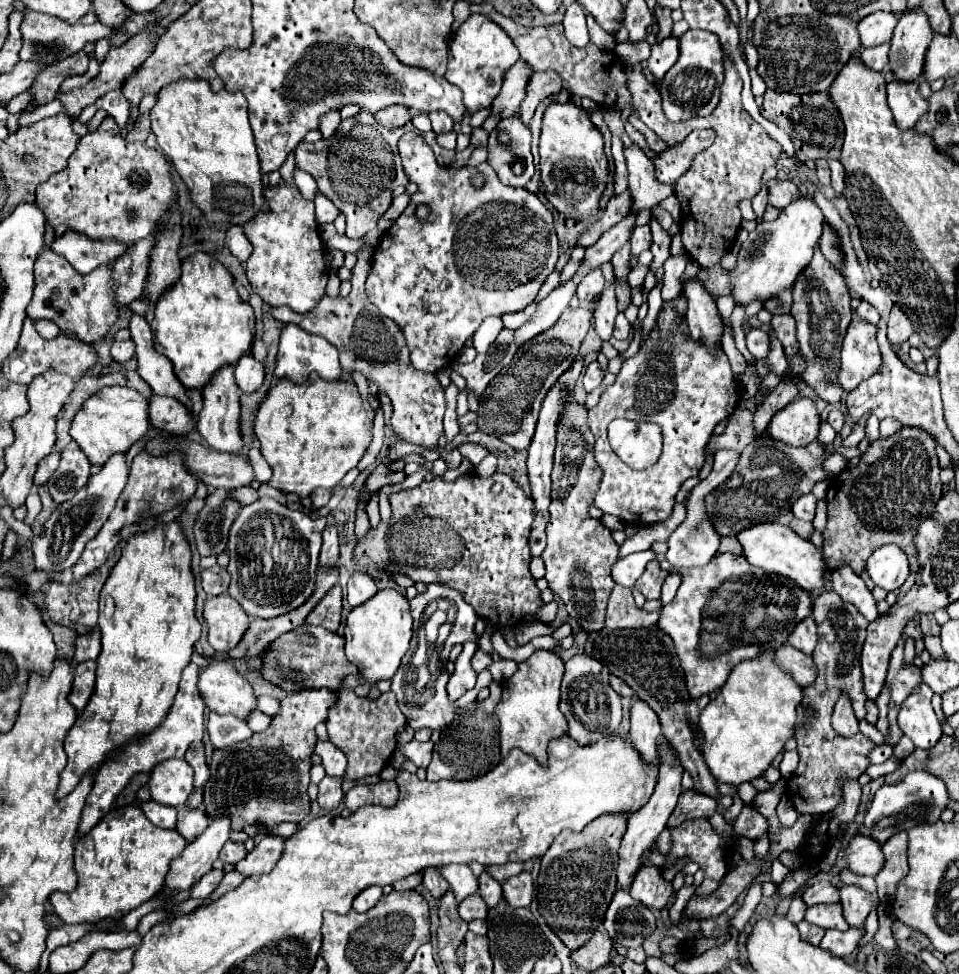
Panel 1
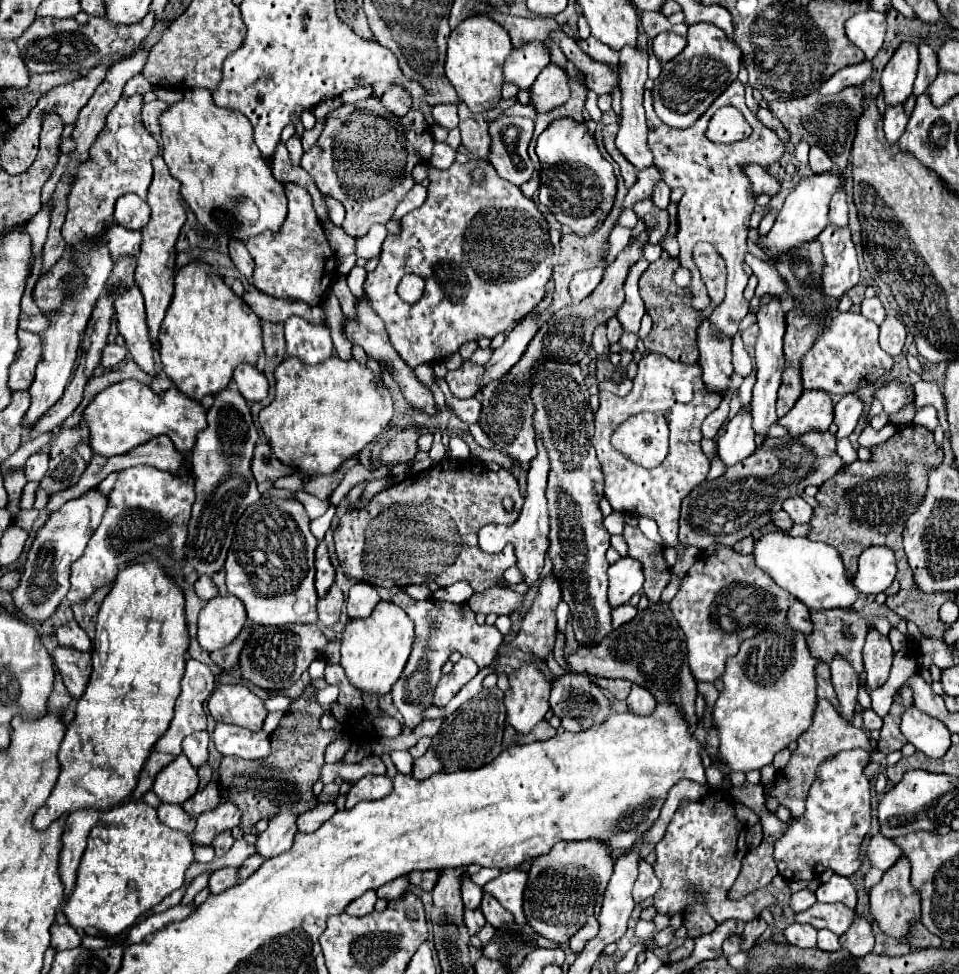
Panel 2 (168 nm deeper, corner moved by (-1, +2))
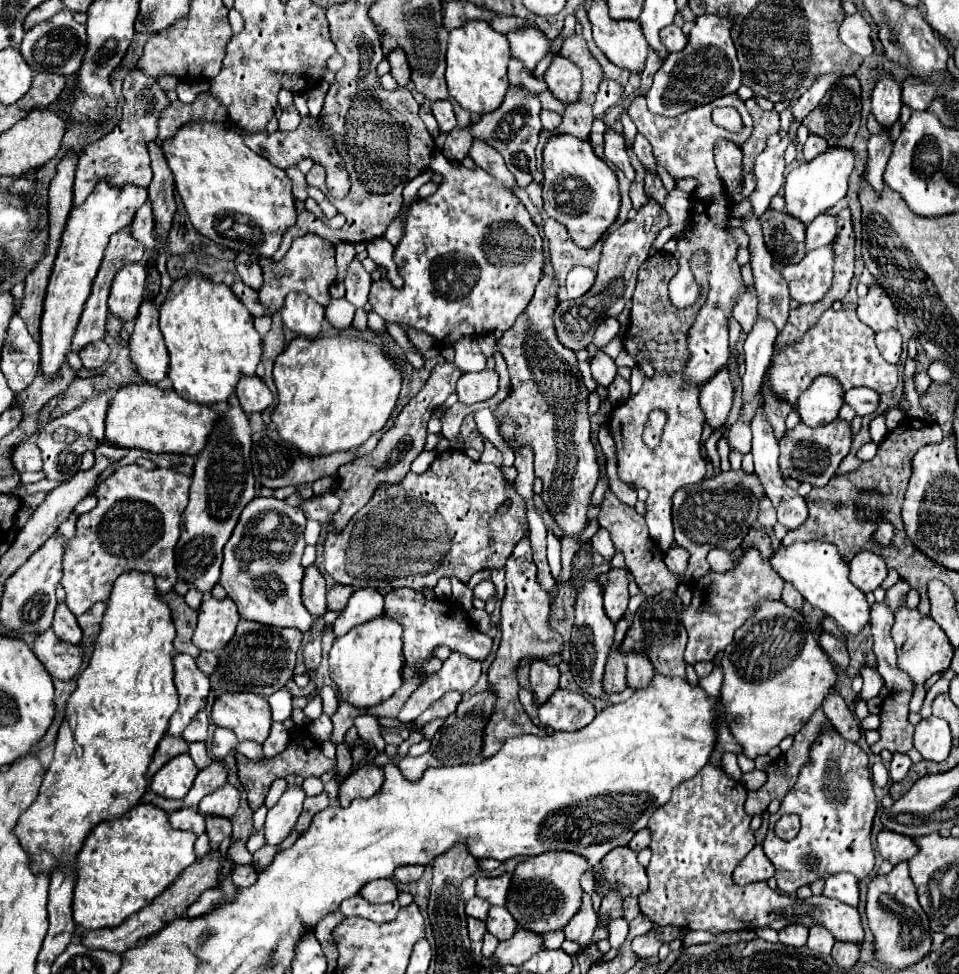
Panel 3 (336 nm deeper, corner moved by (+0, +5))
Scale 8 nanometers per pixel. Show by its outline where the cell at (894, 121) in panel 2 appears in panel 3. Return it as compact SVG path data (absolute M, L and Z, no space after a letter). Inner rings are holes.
M883 128L883 132L879 134L873 134L869 138L869 162L867 162L867 170L865 170L865 176L869 180L869 184L881 192L883 190L883 172L885 172L885 166L887 166L887 160L889 160L889 152L893 148L893 140L889 136L889 130Z

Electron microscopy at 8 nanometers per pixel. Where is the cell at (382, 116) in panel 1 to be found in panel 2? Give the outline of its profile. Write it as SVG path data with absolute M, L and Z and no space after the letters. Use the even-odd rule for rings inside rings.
M392 83L390 89L386 89L386 93L382 95L382 103L394 111L394 115L406 115L406 111L412 107L412 99L410 93L406 91L404 85Z

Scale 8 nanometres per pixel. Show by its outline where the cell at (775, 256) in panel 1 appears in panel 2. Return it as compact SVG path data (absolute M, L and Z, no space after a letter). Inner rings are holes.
M832 169L832 171L824 171L824 173L818 173L818 175L800 179L800 183L786 197L784 209L778 213L772 231L766 237L762 237L762 243L766 247L766 257L770 261L774 261L778 255L782 255L782 251L790 251L790 249L798 247L798 243L814 241L824 231L824 227L828 225L826 223L826 219L828 219L828 205L830 205L832 195L836 191L840 191L842 177L844 177L844 171Z

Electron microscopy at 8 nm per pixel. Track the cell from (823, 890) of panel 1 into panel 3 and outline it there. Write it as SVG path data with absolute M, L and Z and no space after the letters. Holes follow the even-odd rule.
M833 874L833 876L829 876L825 880L823 896L841 900L841 902L845 902L849 906L857 906L859 904L857 878L853 874Z

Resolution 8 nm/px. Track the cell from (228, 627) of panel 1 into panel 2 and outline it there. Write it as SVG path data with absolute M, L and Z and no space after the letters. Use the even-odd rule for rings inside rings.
M226 595L210 599L198 617L198 643L204 651L214 651L230 645L246 625L242 601Z

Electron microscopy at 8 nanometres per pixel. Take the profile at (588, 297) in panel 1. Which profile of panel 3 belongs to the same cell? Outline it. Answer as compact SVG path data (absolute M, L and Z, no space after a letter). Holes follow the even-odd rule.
M577 266L567 274L567 296L569 298L577 298L583 296L595 280L595 272L587 266Z

